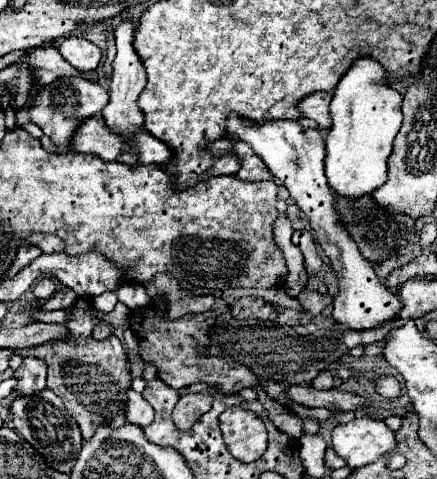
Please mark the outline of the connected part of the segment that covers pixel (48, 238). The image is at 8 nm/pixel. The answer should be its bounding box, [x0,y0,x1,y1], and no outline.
[23,234,63,254]

